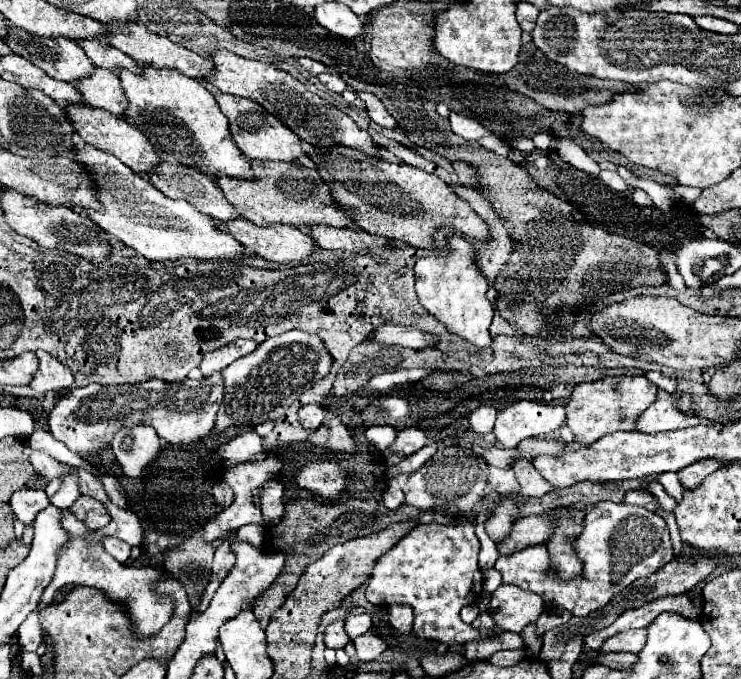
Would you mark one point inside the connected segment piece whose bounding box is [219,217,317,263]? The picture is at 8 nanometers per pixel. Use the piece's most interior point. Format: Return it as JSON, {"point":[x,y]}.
{"point":[281,244]}

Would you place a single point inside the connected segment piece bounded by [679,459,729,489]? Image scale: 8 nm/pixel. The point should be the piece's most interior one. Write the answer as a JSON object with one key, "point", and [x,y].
{"point":[691,477]}

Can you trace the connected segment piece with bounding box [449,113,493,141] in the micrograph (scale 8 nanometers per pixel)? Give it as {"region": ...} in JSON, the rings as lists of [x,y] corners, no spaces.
{"region":[[[451,113],[449,121],[451,121],[453,133],[457,133],[457,135],[463,137],[463,139],[473,139],[473,141],[477,141],[477,139],[481,139],[481,137],[493,135],[493,133],[487,131],[479,121],[469,119],[469,117],[465,117],[465,115],[459,115],[459,113]]]}

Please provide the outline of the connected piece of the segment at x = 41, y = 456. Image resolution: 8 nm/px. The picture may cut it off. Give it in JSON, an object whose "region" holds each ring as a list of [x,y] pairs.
{"region":[[[33,451],[31,453],[31,463],[35,467],[35,471],[47,479],[57,479],[57,477],[63,477],[67,473],[71,473],[71,467],[49,457],[47,453],[43,451]]]}

